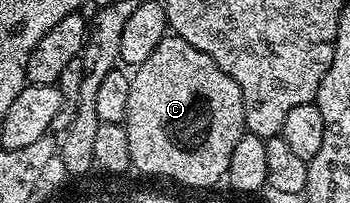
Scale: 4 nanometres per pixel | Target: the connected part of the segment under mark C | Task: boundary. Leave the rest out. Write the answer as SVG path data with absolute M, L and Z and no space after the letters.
M169 33L166 34L163 41L159 41L159 45L155 45L155 53L151 53L151 57L147 57L147 61L143 61L132 72L127 93L127 113L123 126L127 133L127 145L131 145L131 161L134 172L142 171L145 175L158 175L161 179L174 179L175 182L182 183L185 187L213 187L217 182L222 182L225 179L227 165L231 165L231 152L235 150L239 137L246 134L243 93L239 89L239 85L235 85L235 81L231 81L231 77L227 77L227 73L223 73L223 69L219 69L219 65L215 65L215 61L210 55L199 53L199 49L195 49L195 45L187 45L187 41L183 41L183 37Z

